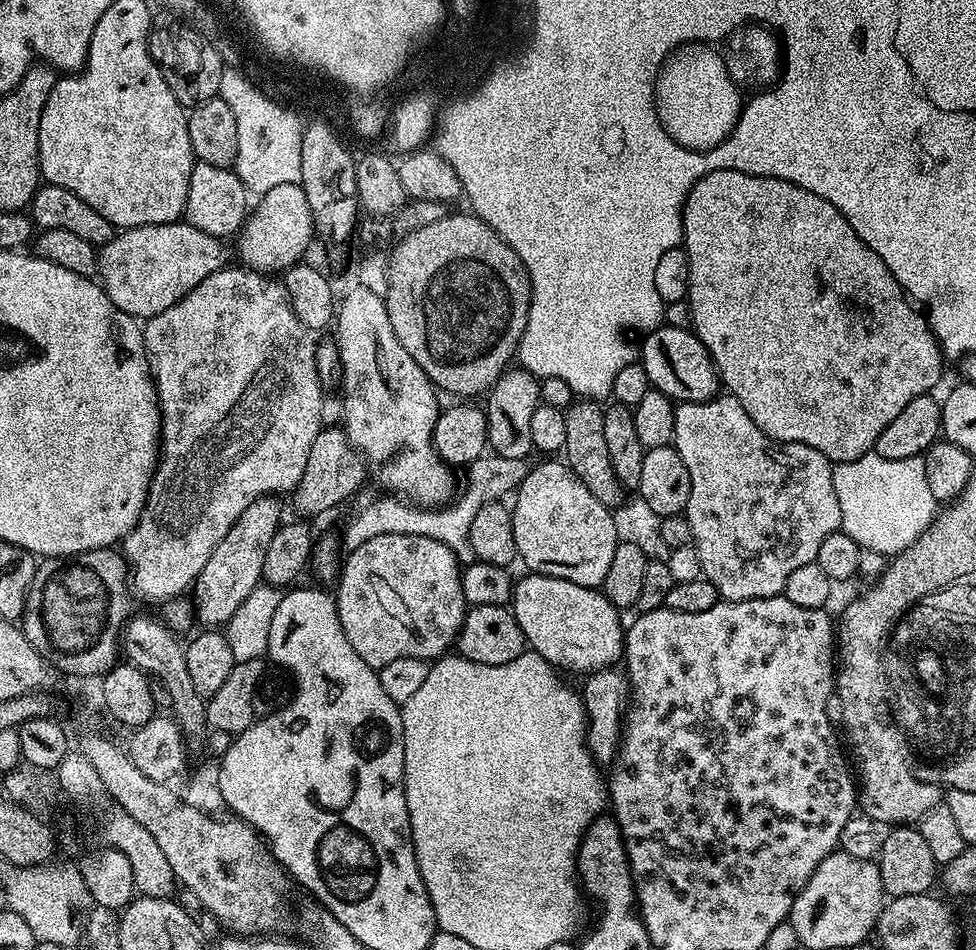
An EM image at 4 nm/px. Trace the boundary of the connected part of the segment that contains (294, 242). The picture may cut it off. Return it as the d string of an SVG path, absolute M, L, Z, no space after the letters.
M296 183L274 186L261 195L238 233L239 240L239 263L253 272L280 274L292 265L301 263L305 259L304 251L314 241L310 202L306 202L304 185Z

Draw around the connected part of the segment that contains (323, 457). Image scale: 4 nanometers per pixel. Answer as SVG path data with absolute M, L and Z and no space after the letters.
M321 427L314 446L310 446L310 458L306 458L306 470L302 470L300 485L291 493L292 504L304 516L320 516L339 504L344 504L366 481L366 465L360 451L348 441L343 427Z

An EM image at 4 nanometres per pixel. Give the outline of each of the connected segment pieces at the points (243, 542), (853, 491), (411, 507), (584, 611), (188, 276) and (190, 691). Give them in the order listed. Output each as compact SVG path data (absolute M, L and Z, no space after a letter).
M275 495L263 496L246 510L242 510L242 515L234 526L230 526L226 538L214 546L214 554L210 554L210 559L206 566L202 566L202 574L198 574L194 585L196 600L194 599L194 616L200 620L204 626L224 626L229 618L250 598L252 591L261 587L264 580L264 563L270 550L270 541L274 534L280 529L282 517L280 517L280 504Z
M875 450L862 458L845 464L836 464L832 470L834 494L838 494L838 506L842 510L840 531L844 532L860 549L877 551L885 558L893 558L906 550L932 524L938 513L938 501L930 492L926 478L924 456L914 458L882 458Z
M485 454L477 458L473 464L467 465L468 477L462 480L462 487L447 504L439 508L422 508L392 494L381 495L381 500L370 501L349 522L348 529L342 533L343 551L350 553L358 550L362 542L370 542L370 538L378 538L378 534L410 534L422 538L434 538L434 542L442 542L442 546L446 546L461 561L475 561L474 550L468 545L470 522L474 522L474 514L478 514L483 504L499 501L508 491L509 495L519 488L528 470L529 465L518 458Z
M524 574L521 580L515 581L510 611L522 630L527 647L557 669L565 668L568 672L591 674L602 672L613 667L612 664L624 655L625 625L620 625L621 613L604 597L603 591L586 586L574 586L562 578Z
M187 222L138 226L117 231L96 257L98 283L105 294L126 314L143 322L174 306L198 282L210 278L229 263L228 248L219 236L206 234Z
M133 615L122 629L122 656L127 663L147 672L153 681L166 686L166 694L170 694L171 715L181 732L189 741L203 741L206 736L206 721L204 718L205 697L194 690L194 681L186 670L185 645L179 644L177 635L159 619L151 620L148 616Z

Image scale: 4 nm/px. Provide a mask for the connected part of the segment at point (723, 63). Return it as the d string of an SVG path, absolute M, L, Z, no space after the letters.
M695 38L685 39L677 41L675 45L673 45L672 49L669 49L666 52L663 52L663 57L661 61L657 63L657 73L653 75L653 81L650 82L650 99L651 105L654 106L654 110L658 114L657 119L657 127L658 130L664 133L664 137L667 140L671 141L675 148L684 148L685 151L689 152L691 155L699 156L701 160L705 160L708 152L717 152L723 144L726 144L730 140L732 140L732 136L737 132L737 129L740 128L740 121L744 120L746 114L750 111L750 105L752 105L752 96L748 96L748 92L746 92L746 88L742 86L742 78L738 78L734 72L732 72L732 68L730 68L730 54L724 50L720 50L718 46L716 46L716 38Z

